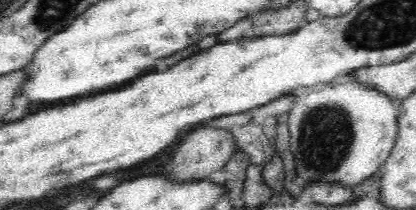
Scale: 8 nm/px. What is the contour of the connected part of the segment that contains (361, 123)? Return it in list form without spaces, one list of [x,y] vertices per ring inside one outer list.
[[[348,80],[319,85],[306,96],[294,98],[287,126],[297,174],[302,178],[358,184],[379,170],[392,154],[399,131],[399,102],[366,82],[360,80],[350,80],[350,84],[346,82]]]

